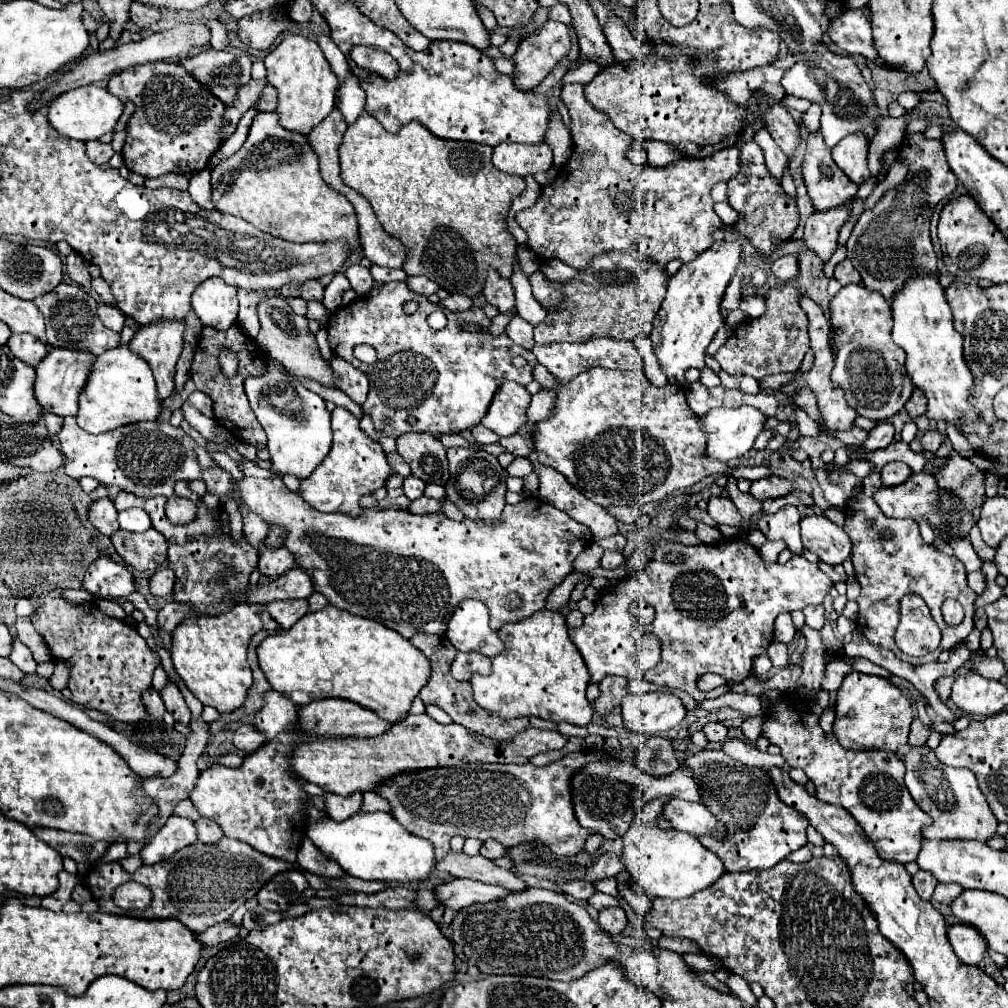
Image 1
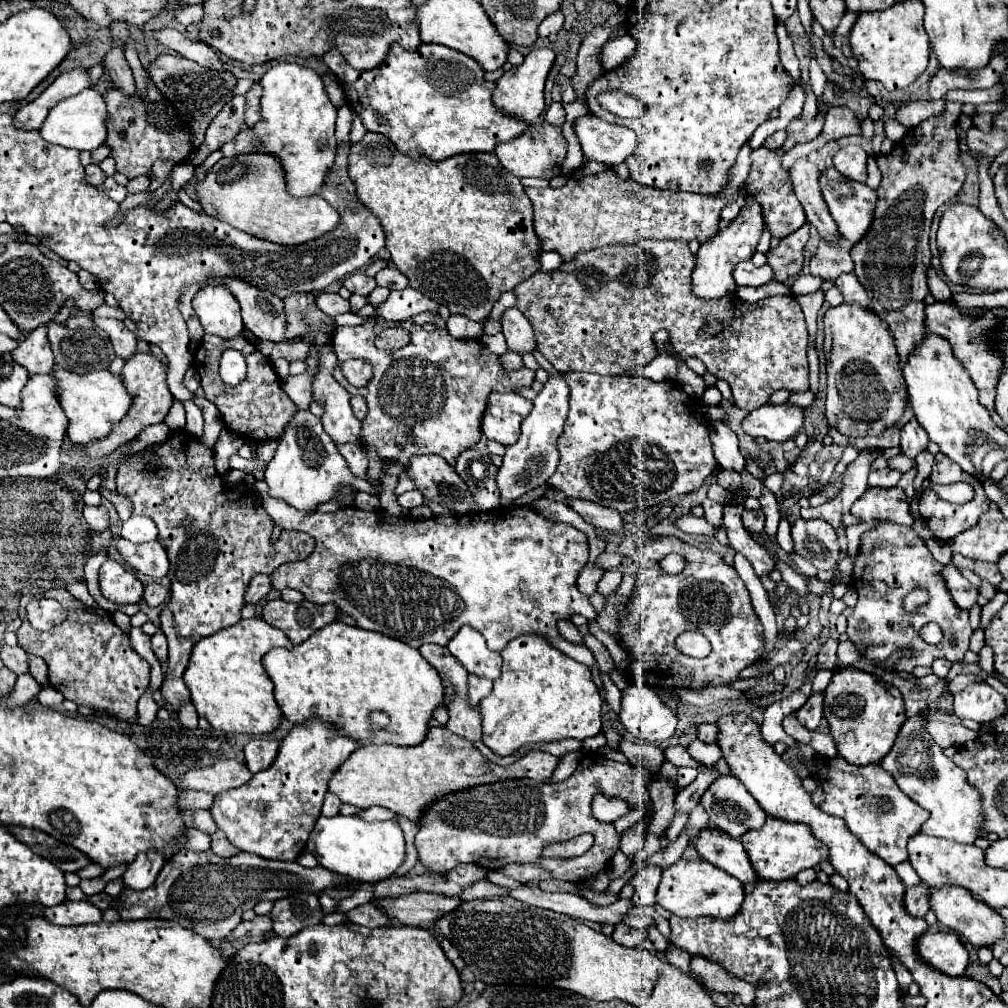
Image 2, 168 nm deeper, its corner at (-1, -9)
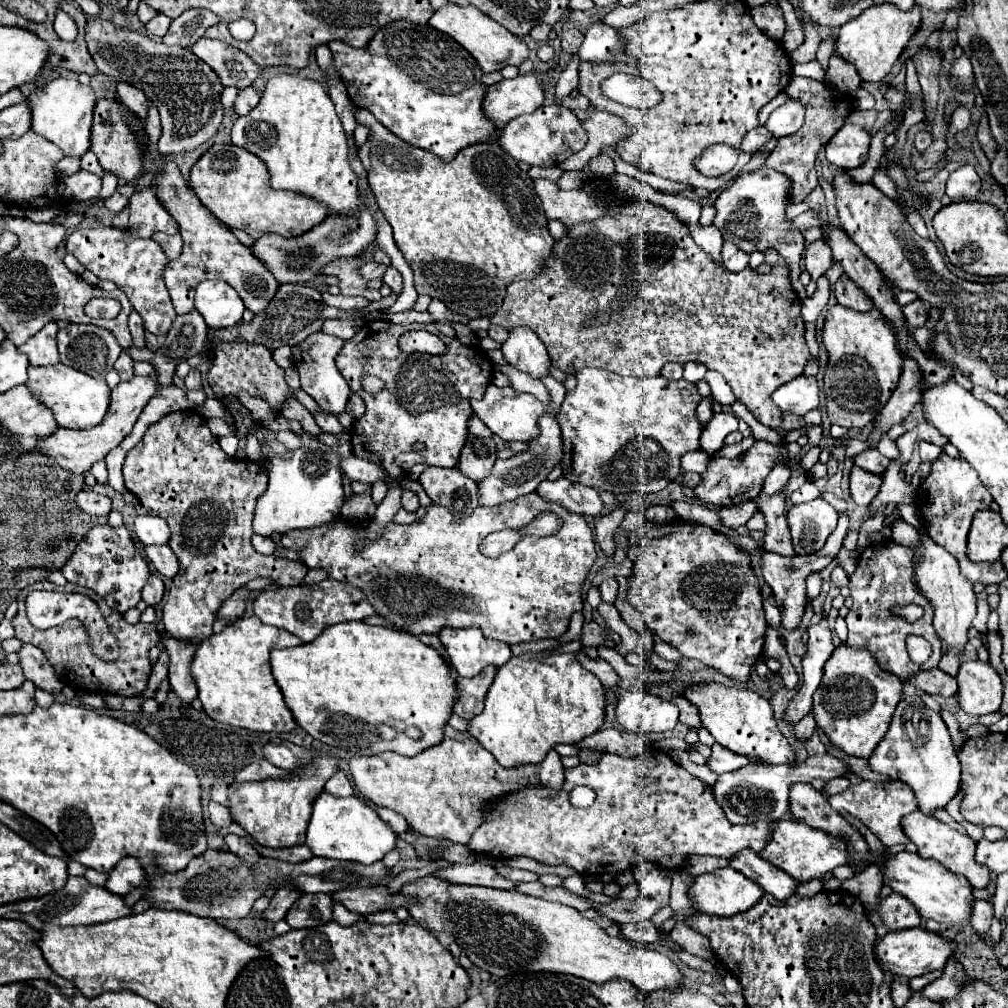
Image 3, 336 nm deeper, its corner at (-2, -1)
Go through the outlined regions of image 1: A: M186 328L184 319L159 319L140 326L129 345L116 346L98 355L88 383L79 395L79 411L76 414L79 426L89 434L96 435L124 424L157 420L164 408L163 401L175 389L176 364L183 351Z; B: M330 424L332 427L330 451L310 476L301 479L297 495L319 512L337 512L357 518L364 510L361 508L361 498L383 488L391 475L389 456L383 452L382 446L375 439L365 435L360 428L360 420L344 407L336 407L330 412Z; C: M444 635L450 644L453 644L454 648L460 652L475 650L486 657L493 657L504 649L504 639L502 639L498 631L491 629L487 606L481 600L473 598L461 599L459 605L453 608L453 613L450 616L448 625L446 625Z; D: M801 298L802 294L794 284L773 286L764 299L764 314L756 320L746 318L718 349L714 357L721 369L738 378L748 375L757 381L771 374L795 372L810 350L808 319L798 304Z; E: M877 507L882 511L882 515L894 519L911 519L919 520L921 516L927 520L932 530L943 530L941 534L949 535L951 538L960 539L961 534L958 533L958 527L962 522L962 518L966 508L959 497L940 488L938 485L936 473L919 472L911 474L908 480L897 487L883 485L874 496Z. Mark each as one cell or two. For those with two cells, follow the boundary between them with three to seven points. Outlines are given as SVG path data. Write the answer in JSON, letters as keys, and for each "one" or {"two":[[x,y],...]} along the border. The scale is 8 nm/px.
{"A":{"two":[[128,345],[131,350],[148,364],[156,383],[156,390],[162,401]]},"B":"one","C":"one","D":"one","E":"one"}

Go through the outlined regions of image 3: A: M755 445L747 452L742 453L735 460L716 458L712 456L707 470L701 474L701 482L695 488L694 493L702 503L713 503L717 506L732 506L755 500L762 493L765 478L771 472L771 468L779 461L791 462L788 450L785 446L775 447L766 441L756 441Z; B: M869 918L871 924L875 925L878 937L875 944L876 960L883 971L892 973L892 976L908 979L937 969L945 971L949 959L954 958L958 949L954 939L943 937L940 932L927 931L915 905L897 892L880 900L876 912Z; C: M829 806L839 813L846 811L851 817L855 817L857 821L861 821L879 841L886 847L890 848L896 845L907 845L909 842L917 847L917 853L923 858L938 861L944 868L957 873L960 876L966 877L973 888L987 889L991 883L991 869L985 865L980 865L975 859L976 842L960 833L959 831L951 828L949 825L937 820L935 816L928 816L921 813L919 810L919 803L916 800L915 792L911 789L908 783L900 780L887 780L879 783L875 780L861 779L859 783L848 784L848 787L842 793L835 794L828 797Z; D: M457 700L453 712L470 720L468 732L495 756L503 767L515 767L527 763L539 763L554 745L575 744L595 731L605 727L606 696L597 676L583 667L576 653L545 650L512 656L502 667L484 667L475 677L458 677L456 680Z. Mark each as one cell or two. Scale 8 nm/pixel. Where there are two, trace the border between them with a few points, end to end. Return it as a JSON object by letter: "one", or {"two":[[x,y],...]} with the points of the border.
{"A":"one","B":{"two":[[922,925],[889,931],[878,939]]},"C":{"two":[[918,810],[906,814],[900,821],[902,830],[910,841]]},"D":{"two":[[496,668],[492,683],[486,690],[482,709],[469,719]]}}

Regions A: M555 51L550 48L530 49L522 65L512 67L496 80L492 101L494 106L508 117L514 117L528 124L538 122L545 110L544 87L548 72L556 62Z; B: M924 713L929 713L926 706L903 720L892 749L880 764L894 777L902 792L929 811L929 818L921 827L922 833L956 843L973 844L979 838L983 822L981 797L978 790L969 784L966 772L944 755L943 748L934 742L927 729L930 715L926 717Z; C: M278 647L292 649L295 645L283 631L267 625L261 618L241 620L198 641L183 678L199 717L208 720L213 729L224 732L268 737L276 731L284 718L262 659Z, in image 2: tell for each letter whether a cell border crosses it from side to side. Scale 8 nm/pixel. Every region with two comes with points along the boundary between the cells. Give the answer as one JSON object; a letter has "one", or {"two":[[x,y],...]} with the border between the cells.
{"A":"one","B":"one","C":"one"}

